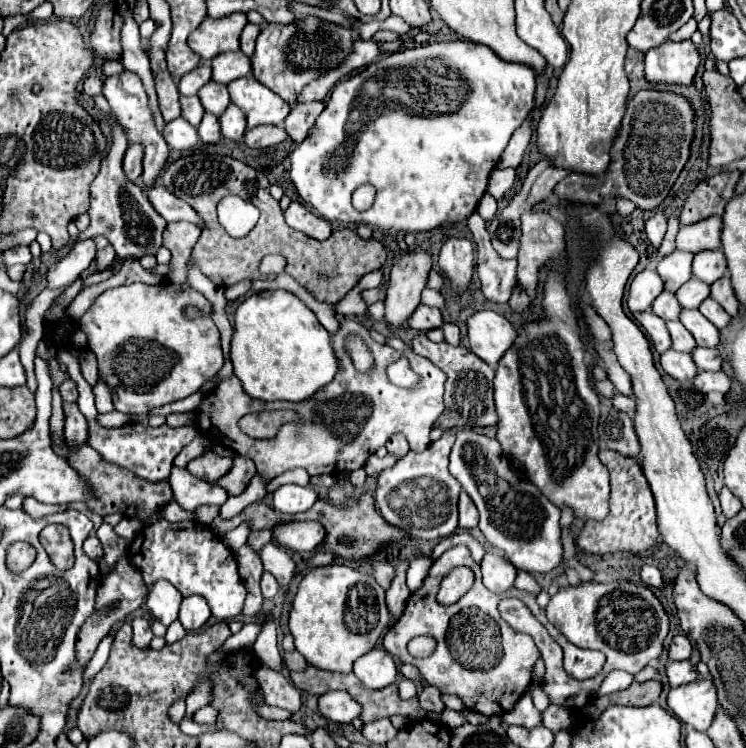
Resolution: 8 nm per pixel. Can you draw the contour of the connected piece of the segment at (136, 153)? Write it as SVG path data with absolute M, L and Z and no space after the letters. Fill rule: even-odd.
M132 144L126 150L126 156L124 156L124 172L132 180L136 180L142 174L142 156L144 156L142 152L144 152L144 148L140 144Z

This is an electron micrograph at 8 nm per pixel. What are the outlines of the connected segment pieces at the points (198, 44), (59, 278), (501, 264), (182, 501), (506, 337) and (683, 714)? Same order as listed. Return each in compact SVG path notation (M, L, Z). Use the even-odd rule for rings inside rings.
M234 12L218 20L206 20L190 34L190 48L202 58L212 60L222 52L240 50L240 32L246 26L246 14Z
M90 238L76 242L66 256L62 256L56 264L48 268L46 288L58 290L58 288L70 286L90 268L90 264L94 262L94 256L96 256L96 248Z
M478 212L468 218L468 228L472 230L478 244L476 270L482 282L484 296L492 302L508 302L516 286L516 260L504 260L492 250L486 222L480 218Z
M172 466L170 476L168 476L174 500L184 508L184 510L194 510L202 504L218 504L222 506L228 500L226 488L218 484L204 482L196 476L192 476L186 468Z
M480 310L472 314L466 326L470 350L490 366L498 364L518 336L516 328L494 310Z
M700 678L690 684L682 684L670 690L668 706L684 724L706 732L714 720L718 698L712 678Z

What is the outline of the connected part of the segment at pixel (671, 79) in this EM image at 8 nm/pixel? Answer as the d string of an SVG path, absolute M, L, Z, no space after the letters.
M666 40L660 46L648 50L644 62L646 78L650 82L690 84L700 66L700 54L692 40Z

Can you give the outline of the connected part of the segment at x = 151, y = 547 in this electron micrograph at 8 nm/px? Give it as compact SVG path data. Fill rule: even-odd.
M158 520L138 532L130 546L130 562L140 570L144 582L152 586L156 580L172 582L182 596L200 594L208 600L212 616L227 621L241 614L246 600L246 588L238 574L238 564L222 540L200 522L166 522Z

